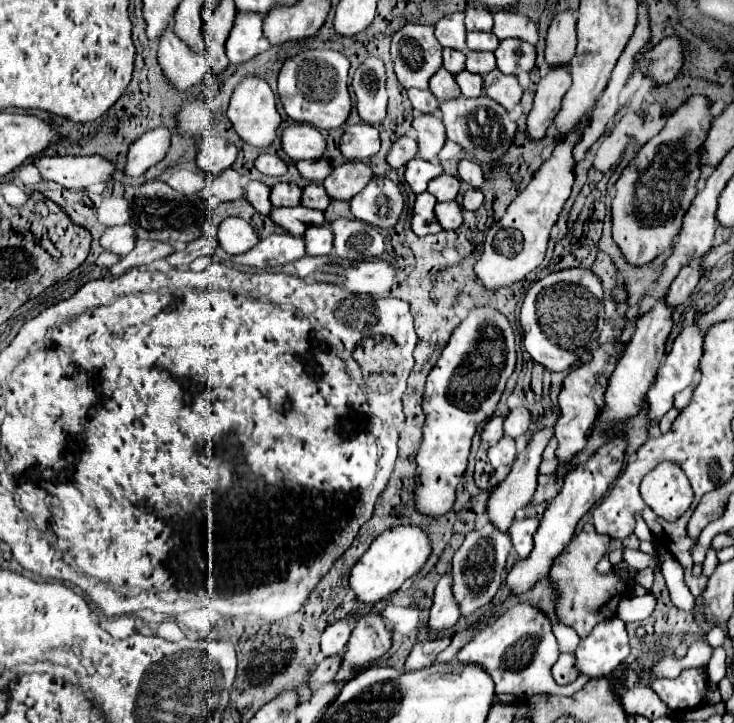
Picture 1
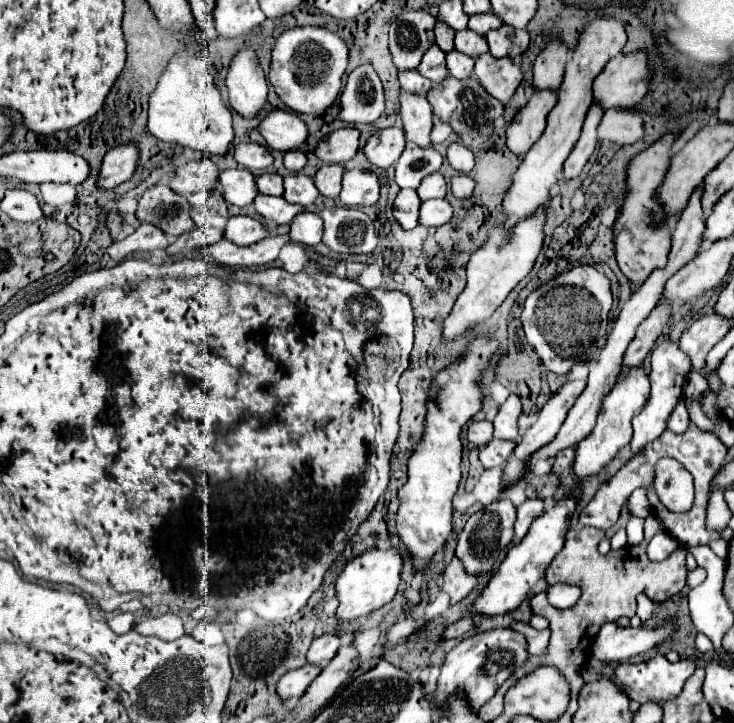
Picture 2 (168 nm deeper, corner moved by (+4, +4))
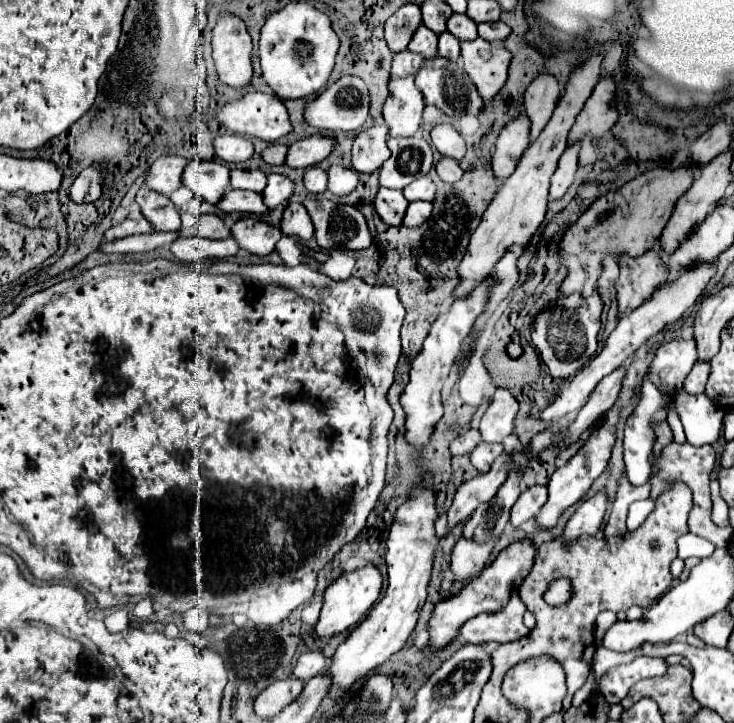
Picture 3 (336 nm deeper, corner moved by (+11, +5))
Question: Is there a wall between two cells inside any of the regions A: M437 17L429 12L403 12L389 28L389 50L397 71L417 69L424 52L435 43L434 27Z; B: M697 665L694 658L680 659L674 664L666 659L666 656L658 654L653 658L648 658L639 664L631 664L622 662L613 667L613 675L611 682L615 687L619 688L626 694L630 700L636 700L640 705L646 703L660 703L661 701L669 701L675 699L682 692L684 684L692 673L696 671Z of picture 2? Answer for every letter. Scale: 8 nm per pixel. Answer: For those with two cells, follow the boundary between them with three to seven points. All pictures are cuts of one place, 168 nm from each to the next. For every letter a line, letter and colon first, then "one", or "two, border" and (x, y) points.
A: one
B: one

